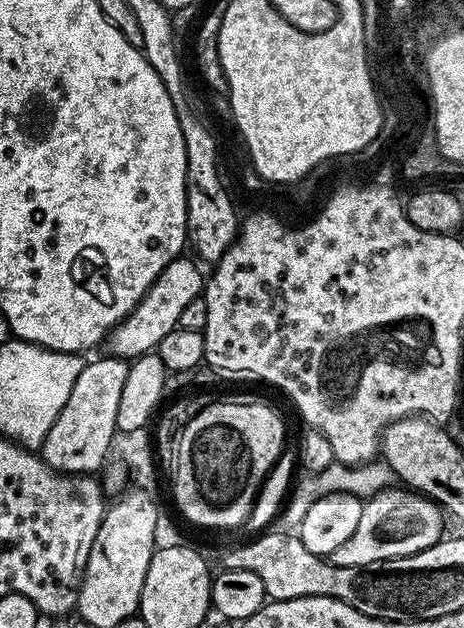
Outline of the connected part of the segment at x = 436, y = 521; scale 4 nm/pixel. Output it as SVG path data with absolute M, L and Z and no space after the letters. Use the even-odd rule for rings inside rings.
M408 487L383 489L362 504L359 527L355 527L347 543L335 547L327 560L339 567L359 567L363 563L418 553L442 540L446 532L444 520L443 510L436 501L430 501L428 497Z

